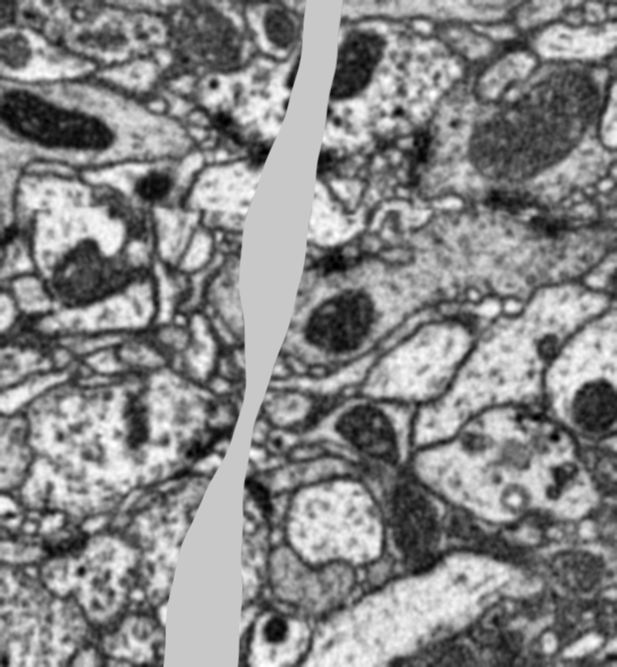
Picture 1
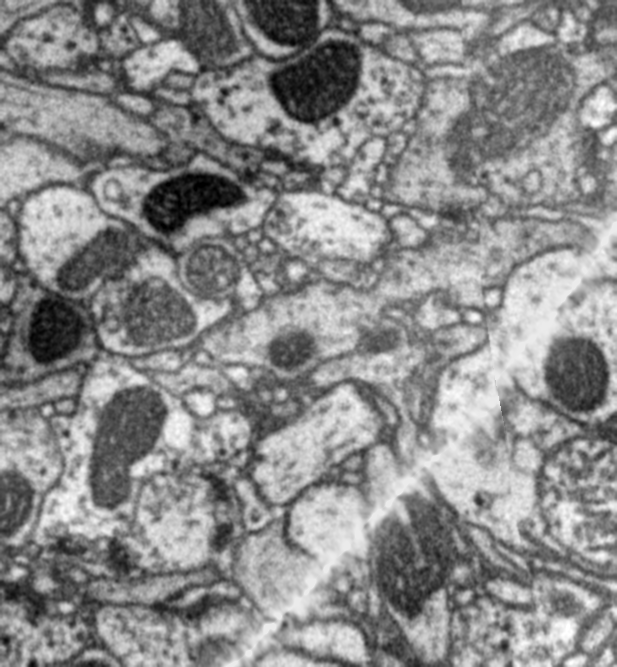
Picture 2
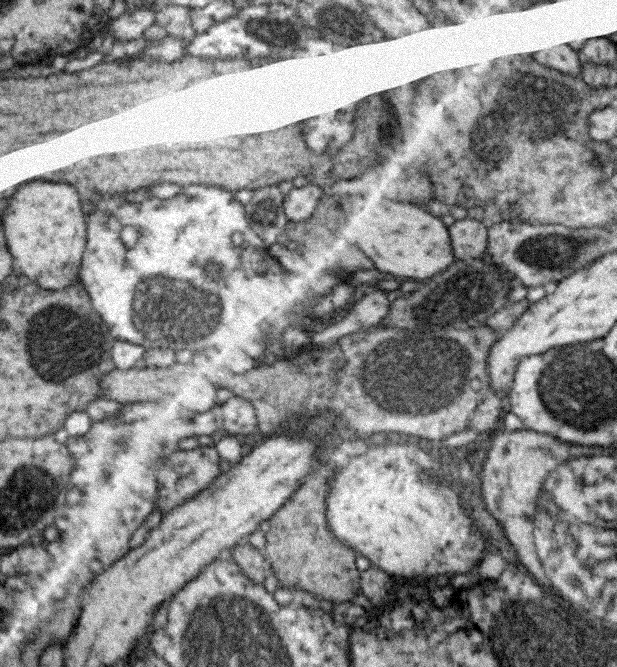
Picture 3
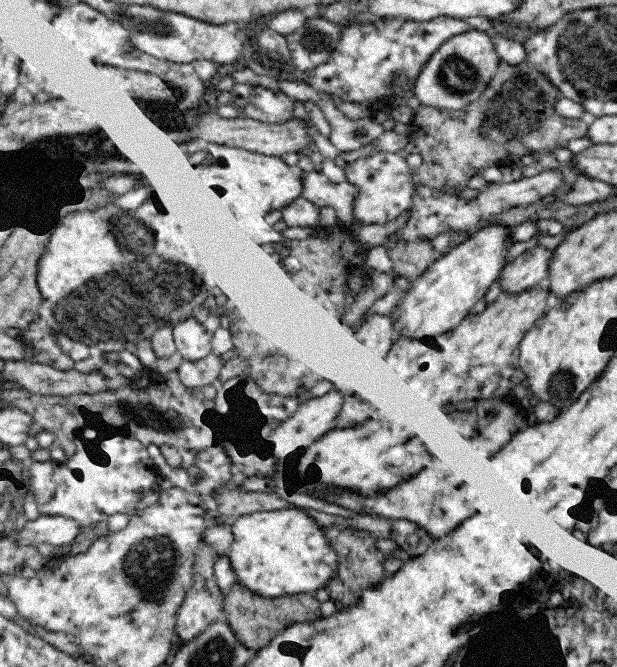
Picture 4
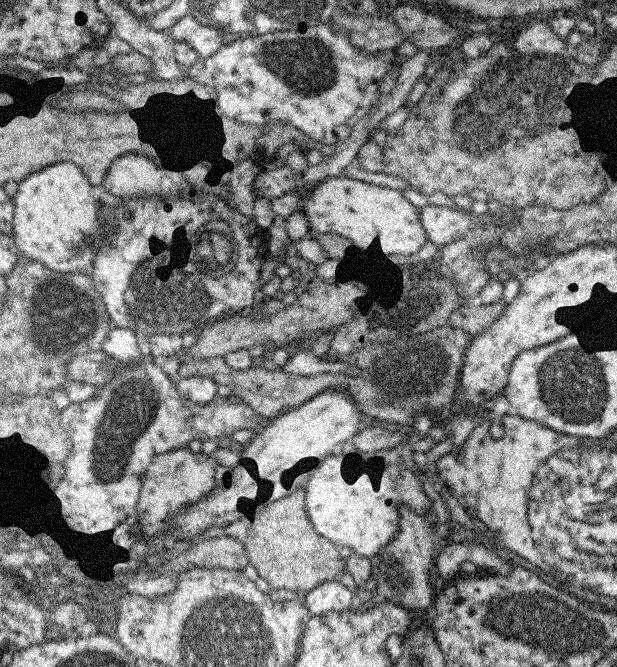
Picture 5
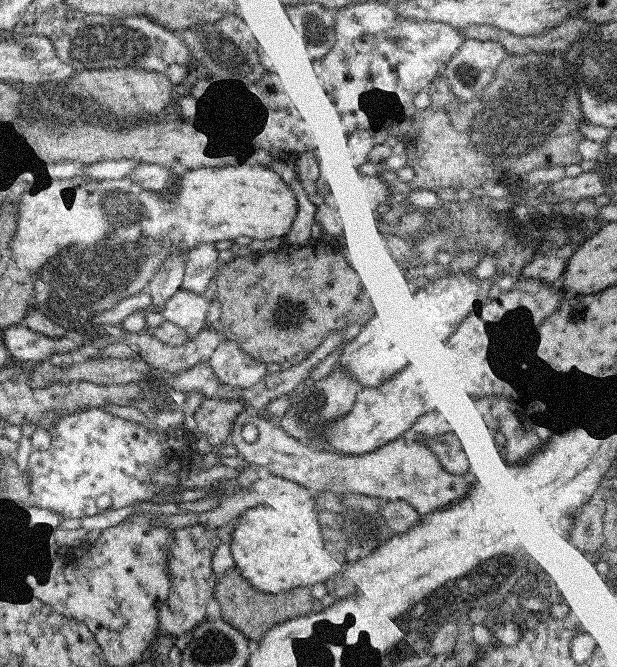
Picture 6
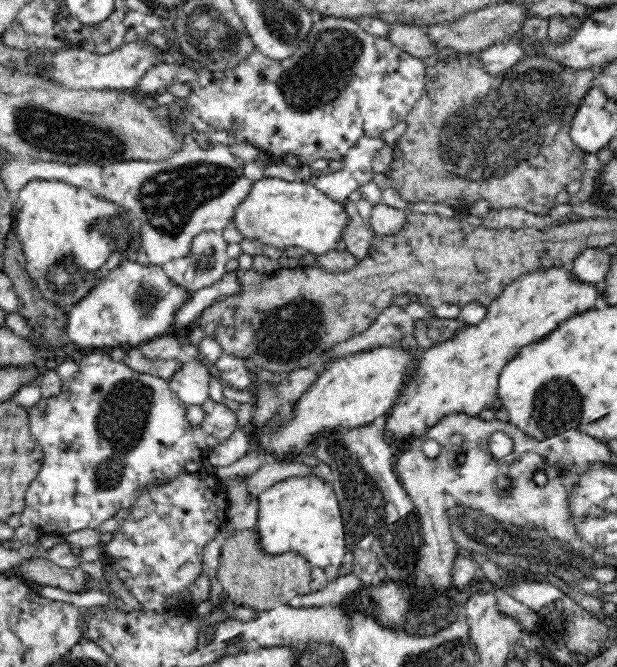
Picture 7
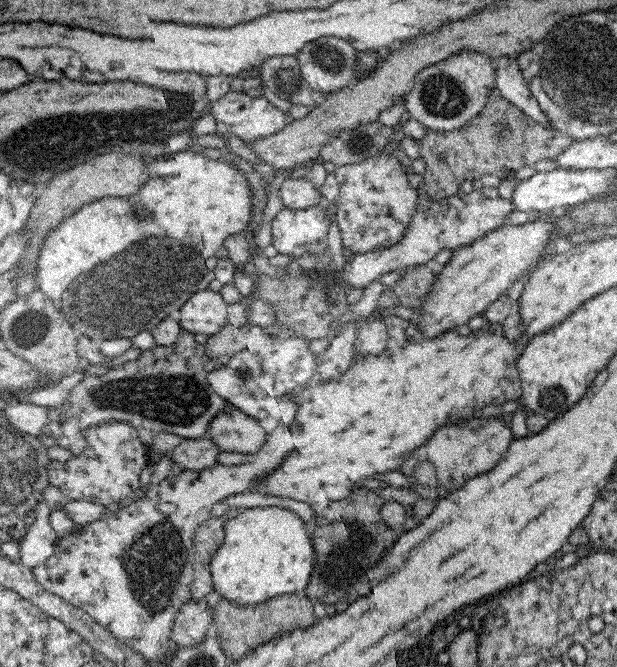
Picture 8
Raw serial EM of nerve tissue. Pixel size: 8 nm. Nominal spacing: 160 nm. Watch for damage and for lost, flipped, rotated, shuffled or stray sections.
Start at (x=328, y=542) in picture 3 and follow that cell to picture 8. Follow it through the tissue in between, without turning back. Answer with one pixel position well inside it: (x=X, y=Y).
(x=240, y=630)

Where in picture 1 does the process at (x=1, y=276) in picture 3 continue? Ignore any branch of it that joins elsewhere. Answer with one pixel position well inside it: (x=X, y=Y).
(x=30, y=291)

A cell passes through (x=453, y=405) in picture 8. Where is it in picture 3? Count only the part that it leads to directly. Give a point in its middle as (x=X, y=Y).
(x=586, y=304)

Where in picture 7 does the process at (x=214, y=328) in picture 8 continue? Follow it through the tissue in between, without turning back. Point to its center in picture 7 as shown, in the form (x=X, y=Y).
(x=191, y=382)

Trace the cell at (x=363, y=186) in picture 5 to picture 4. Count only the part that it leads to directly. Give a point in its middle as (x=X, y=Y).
(x=112, y=277)

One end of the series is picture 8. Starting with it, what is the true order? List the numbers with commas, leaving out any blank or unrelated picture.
8, 4, 6, 1, 7, 2, 5, 3

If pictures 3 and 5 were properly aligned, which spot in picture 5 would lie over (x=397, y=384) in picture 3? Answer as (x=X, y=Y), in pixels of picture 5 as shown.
(x=391, y=382)

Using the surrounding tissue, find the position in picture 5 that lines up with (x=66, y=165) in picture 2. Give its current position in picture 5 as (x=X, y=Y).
(x=70, y=147)

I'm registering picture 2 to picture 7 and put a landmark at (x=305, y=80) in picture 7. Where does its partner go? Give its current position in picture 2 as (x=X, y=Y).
(x=315, y=90)

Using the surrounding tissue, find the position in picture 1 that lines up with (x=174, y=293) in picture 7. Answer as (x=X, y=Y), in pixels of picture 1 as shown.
(x=174, y=281)

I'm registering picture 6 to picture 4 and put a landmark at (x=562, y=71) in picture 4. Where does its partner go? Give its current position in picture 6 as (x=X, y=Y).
(x=565, y=81)

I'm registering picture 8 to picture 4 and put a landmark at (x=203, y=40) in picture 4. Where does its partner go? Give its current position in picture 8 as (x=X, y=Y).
(x=204, y=48)

